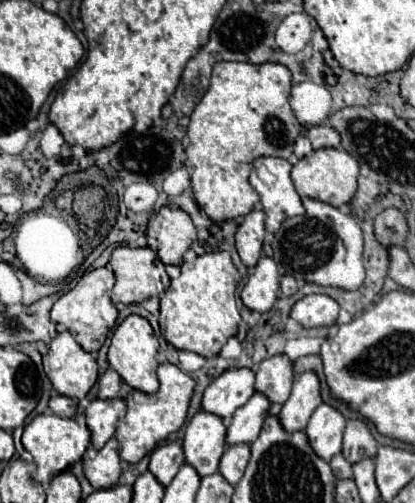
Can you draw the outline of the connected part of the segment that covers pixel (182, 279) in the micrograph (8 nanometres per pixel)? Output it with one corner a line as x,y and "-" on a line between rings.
215,251
215,253
205,253
197,257
193,263
183,263
181,265
181,275
171,281
169,289
160,296
160,316
159,325
165,339
175,345
177,349
193,351
203,357
215,357
221,347
227,343
227,339
237,335
241,315
235,305
235,289
239,281
239,271
233,267
231,255
227,251

